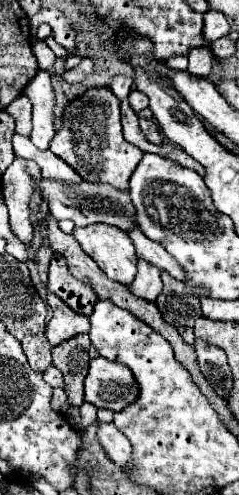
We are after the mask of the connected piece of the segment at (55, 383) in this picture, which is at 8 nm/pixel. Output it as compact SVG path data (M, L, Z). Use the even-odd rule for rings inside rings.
M50 365L50 367L44 371L44 381L46 381L50 387L62 387L62 385L64 385L62 373L60 373L54 365Z

